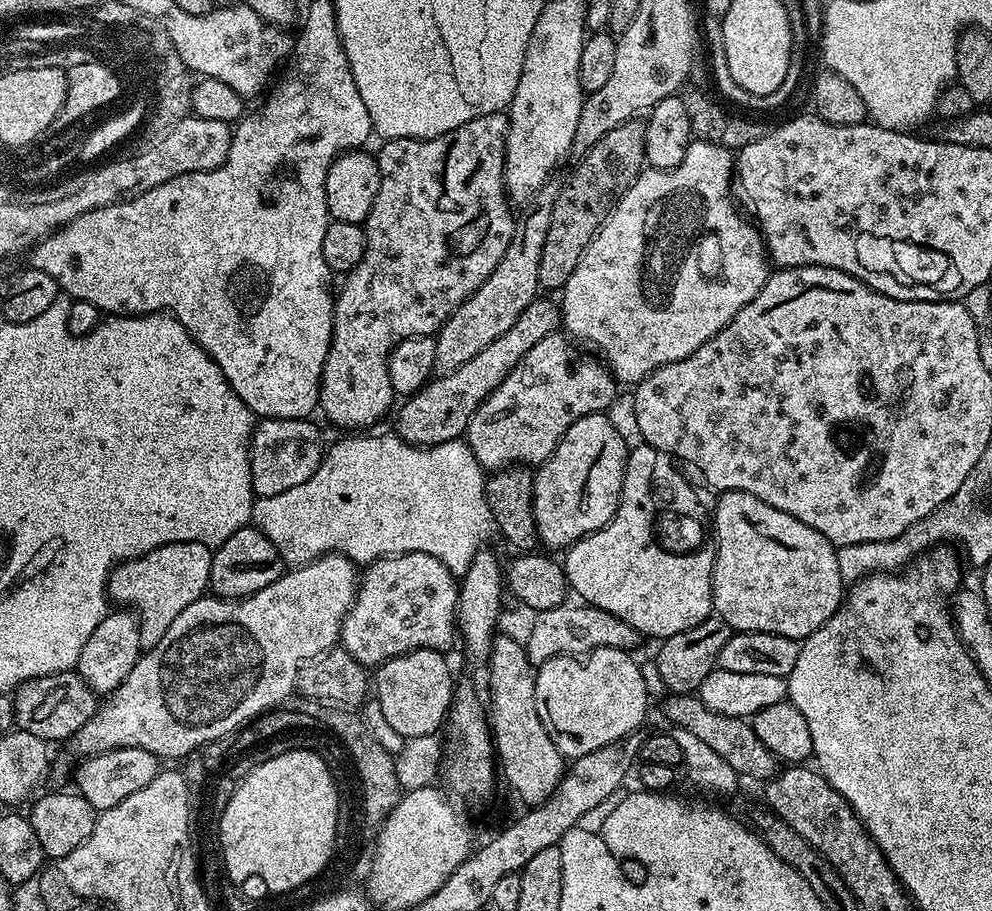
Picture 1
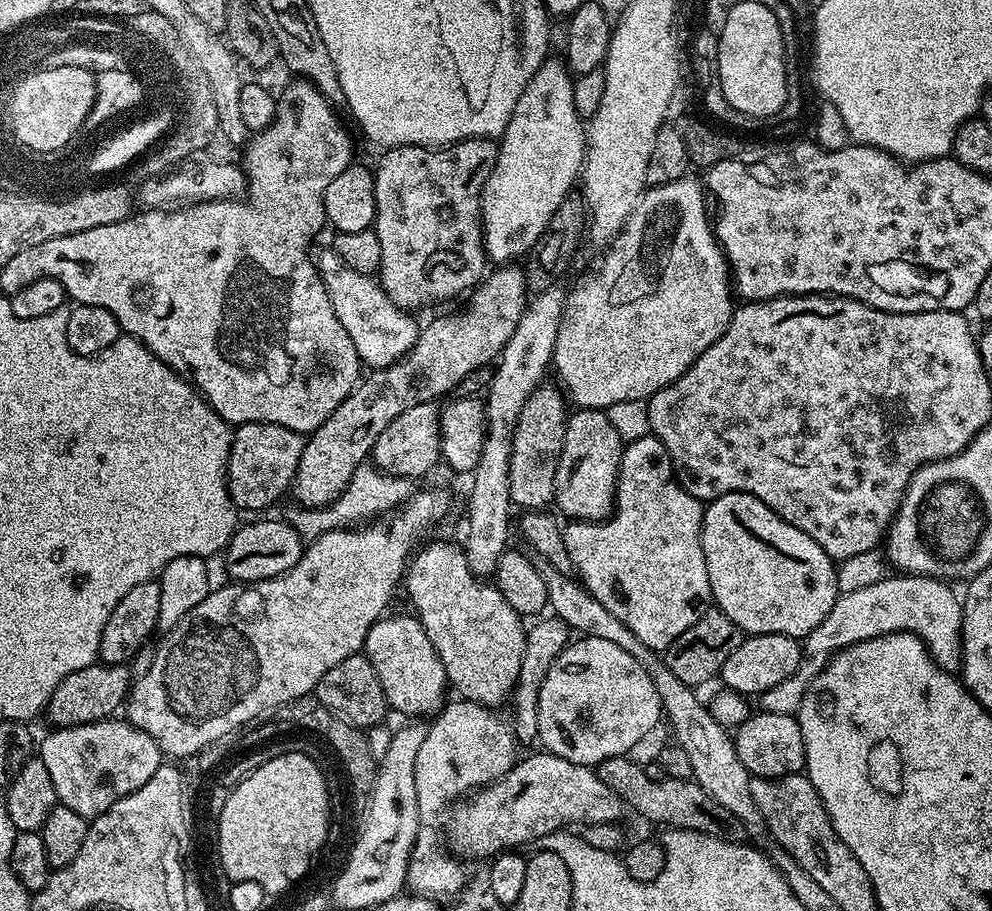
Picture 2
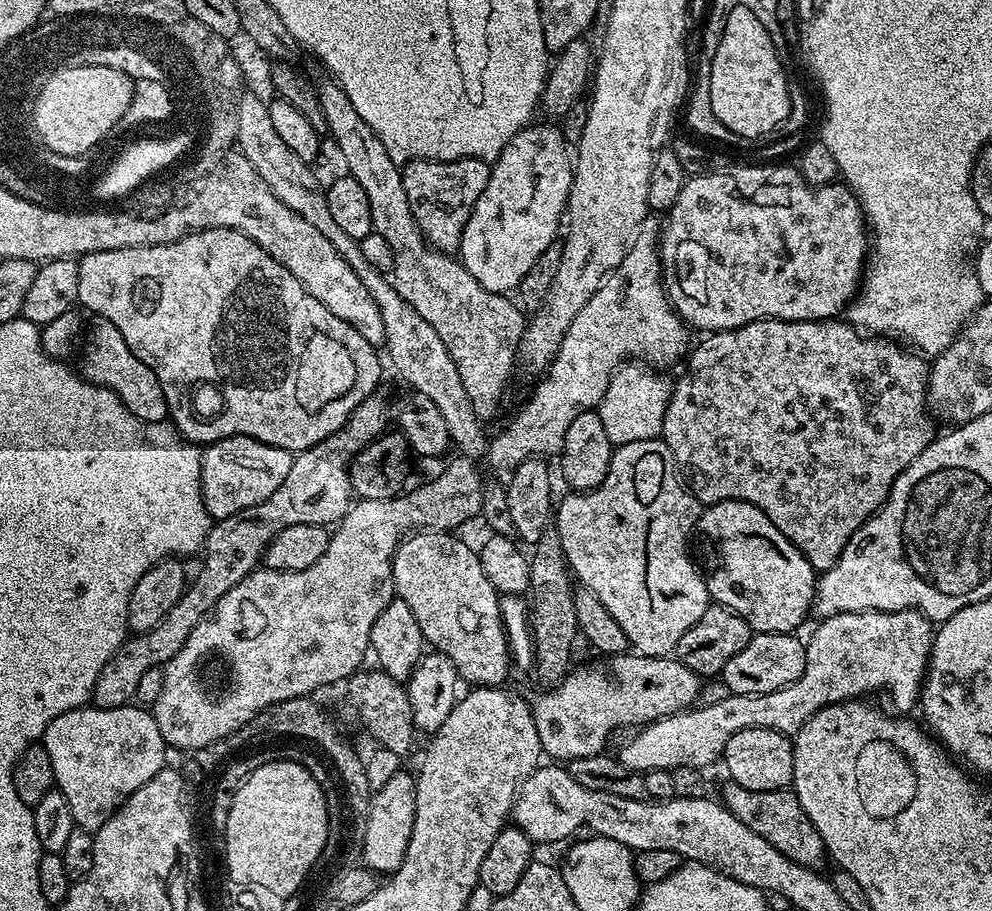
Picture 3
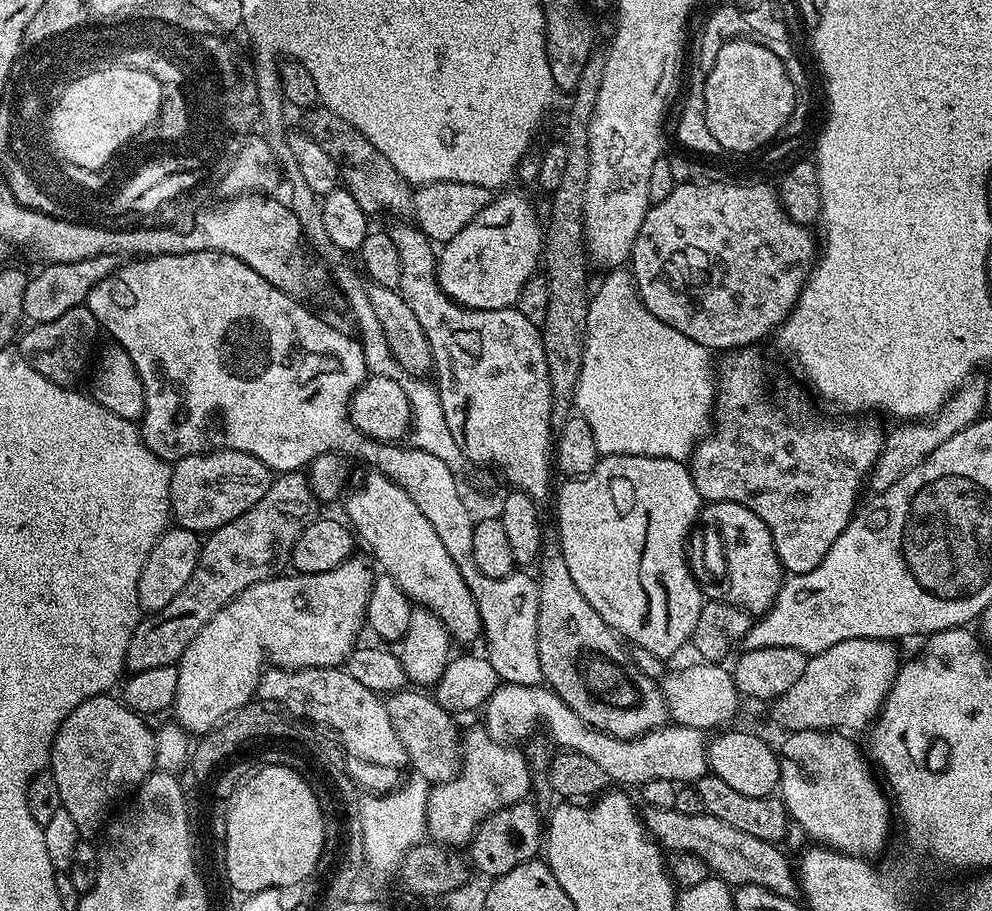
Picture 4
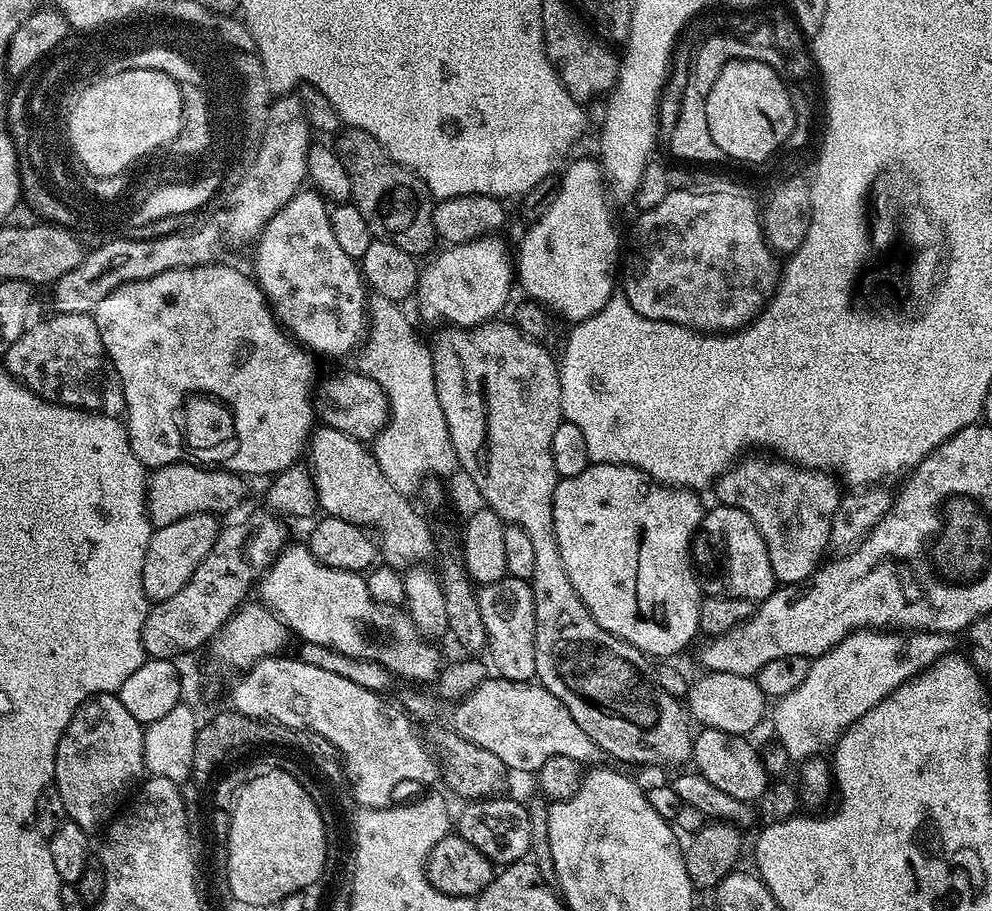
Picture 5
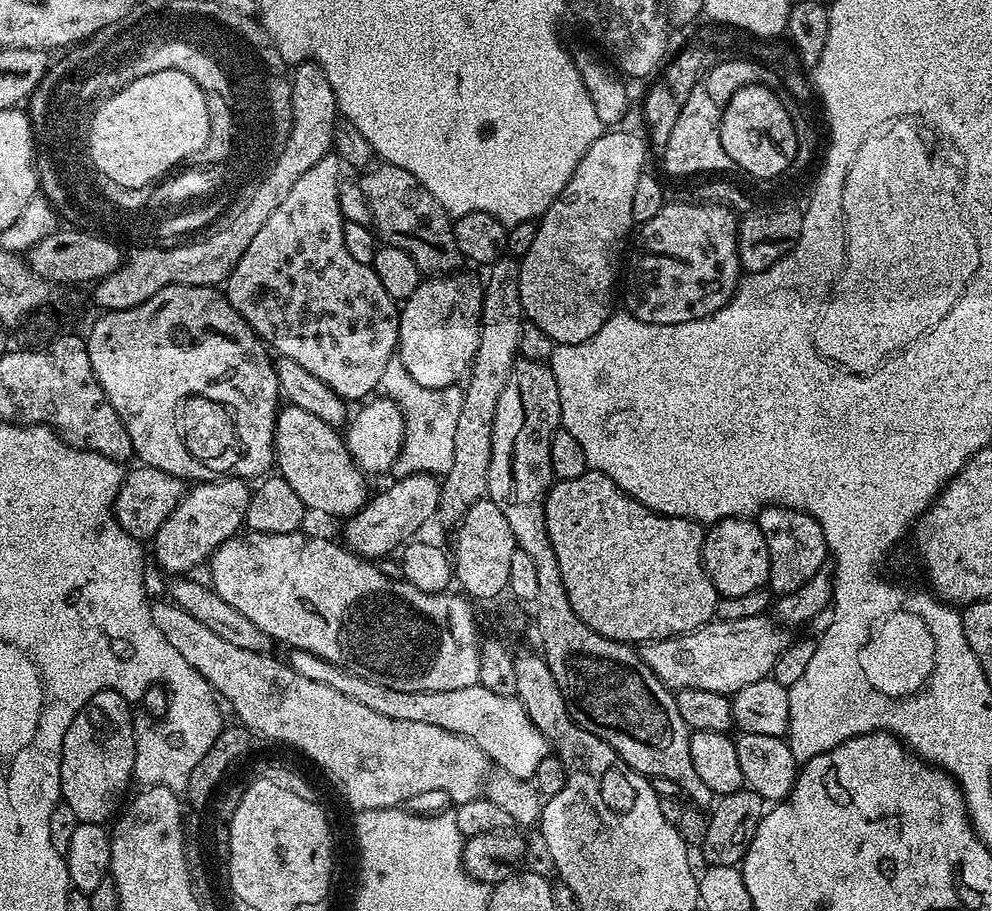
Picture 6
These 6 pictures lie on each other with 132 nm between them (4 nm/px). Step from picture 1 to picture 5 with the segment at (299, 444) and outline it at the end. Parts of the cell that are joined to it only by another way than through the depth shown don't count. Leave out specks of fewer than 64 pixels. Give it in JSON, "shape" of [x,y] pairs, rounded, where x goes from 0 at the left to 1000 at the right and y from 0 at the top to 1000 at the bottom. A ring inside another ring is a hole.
{"shape":[[[198,507],[168,509],[156,515],[148,524],[145,537],[145,555],[149,571],[154,581],[171,577],[171,573],[179,573],[179,569],[188,569],[192,564],[213,562],[223,564],[238,558],[246,544],[247,524],[227,518],[221,512],[203,512]]]}

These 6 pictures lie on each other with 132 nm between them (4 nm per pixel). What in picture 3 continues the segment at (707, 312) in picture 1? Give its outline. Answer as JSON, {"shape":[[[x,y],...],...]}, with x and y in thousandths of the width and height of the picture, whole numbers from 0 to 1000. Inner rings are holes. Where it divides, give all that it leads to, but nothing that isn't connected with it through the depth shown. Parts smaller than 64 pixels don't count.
{"shape":[[[660,236],[652,237],[631,283],[610,305],[599,327],[583,340],[563,389],[550,405],[549,417],[537,428],[528,449],[497,483],[495,480],[490,492],[494,513],[518,516],[528,505],[556,503],[568,496],[575,463],[586,450],[604,449],[617,409],[626,400],[648,396],[666,402],[695,390],[696,361],[677,337],[667,311],[666,249]]]}

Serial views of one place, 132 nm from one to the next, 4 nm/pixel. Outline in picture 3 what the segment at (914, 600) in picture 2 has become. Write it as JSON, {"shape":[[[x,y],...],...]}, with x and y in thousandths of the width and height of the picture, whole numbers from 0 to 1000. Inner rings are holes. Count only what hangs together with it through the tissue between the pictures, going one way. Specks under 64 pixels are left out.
{"shape":[[[914,667],[913,670],[905,670],[904,672],[850,672],[849,674],[841,674],[840,676],[832,676],[826,682],[827,686],[819,694],[819,699],[814,699],[810,712],[813,714],[813,735],[808,735],[808,744],[804,744],[796,753],[792,753],[788,757],[780,757],[776,762],[768,762],[761,764],[760,762],[744,762],[743,764],[737,762],[730,762],[727,768],[722,768],[719,773],[707,772],[705,775],[699,775],[693,780],[680,782],[678,786],[668,786],[665,790],[659,790],[656,795],[648,796],[623,824],[623,832],[629,838],[631,843],[636,843],[638,849],[648,850],[655,845],[667,845],[672,843],[674,845],[679,843],[704,843],[707,845],[713,844],[713,839],[718,839],[727,833],[730,828],[730,820],[732,814],[736,814],[736,810],[740,806],[744,806],[744,801],[756,801],[757,799],[771,799],[772,801],[784,801],[791,806],[800,806],[816,790],[817,787],[825,779],[829,779],[838,773],[847,773],[851,768],[862,768],[864,766],[875,766],[878,760],[891,759],[895,763],[895,768],[899,772],[898,780],[903,784],[915,784],[918,777],[924,776],[931,743],[938,732],[940,723],[940,699],[942,697],[941,682],[935,677],[930,676],[929,673],[923,671],[921,667]]]}

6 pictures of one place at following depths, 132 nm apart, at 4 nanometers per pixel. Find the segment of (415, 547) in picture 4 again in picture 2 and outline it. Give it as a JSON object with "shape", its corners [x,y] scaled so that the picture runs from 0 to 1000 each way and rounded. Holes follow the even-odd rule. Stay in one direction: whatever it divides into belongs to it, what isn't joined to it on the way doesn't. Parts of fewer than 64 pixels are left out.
{"shape":[[[463,596],[433,597],[426,602],[414,611],[409,623],[409,645],[411,641],[411,654],[419,666],[417,675],[429,692],[429,700],[433,700],[438,714],[442,714],[442,722],[446,722],[455,759],[460,759],[461,765],[477,768],[479,773],[503,778],[503,773],[515,765],[524,739],[530,697],[529,682],[516,668],[514,661],[506,656],[499,640],[489,639],[476,629]]]}

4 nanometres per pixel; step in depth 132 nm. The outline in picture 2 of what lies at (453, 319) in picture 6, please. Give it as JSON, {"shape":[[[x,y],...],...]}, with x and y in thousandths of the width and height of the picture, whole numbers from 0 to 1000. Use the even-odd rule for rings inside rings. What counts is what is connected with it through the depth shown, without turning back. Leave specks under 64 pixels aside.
{"shape":[[[549,65],[549,68],[543,77],[538,81],[538,86],[534,86],[534,90],[530,94],[530,99],[526,99],[526,108],[522,108],[522,112],[518,116],[518,121],[514,125],[514,134],[510,138],[508,148],[503,150],[502,166],[500,168],[500,177],[498,178],[498,187],[494,187],[494,195],[490,200],[490,204],[484,214],[484,249],[488,252],[488,279],[493,286],[497,285],[497,291],[508,292],[513,288],[520,288],[523,281],[531,282],[533,278],[543,268],[546,257],[550,252],[550,248],[554,244],[554,239],[558,239],[558,231],[563,231],[563,226],[567,226],[567,222],[573,218],[578,210],[577,201],[582,201],[583,194],[586,192],[589,183],[589,168],[591,166],[591,141],[585,131],[583,121],[579,121],[579,99],[577,90],[579,83],[574,78],[573,71],[568,65],[556,66]]]}

